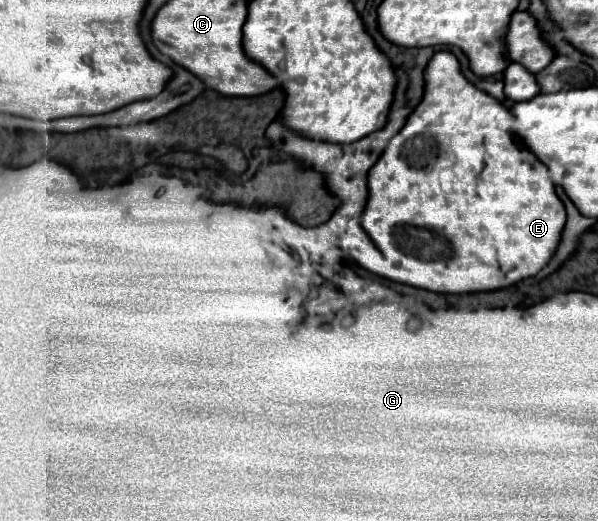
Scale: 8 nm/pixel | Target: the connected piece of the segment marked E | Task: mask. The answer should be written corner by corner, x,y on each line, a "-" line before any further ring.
436,53
424,79
426,91
420,105
370,169
370,197
364,213
368,235
388,261
408,271
412,287
434,293
498,291
534,277
554,257
566,225
566,209
556,195
548,167
514,133
510,109
462,75
454,53

